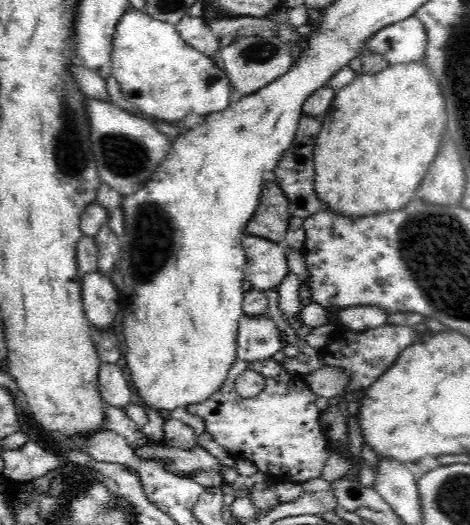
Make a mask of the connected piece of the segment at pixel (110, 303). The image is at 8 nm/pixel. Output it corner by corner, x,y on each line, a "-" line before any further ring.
86,273
82,276
83,309
88,322
99,331
112,331
116,313
122,308
120,288
105,273

